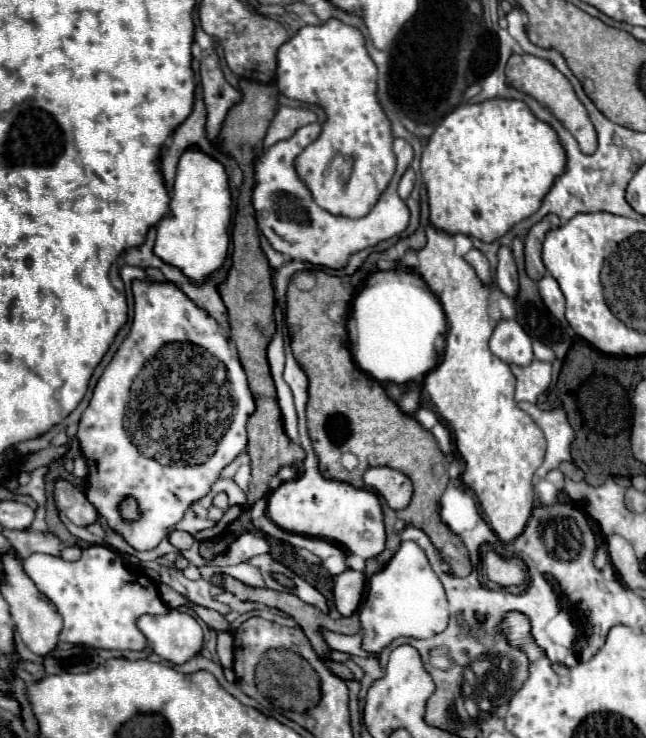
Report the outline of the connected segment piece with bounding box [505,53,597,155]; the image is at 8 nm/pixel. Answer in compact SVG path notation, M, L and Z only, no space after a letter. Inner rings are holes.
M527 53L511 55L505 69L505 77L507 77L507 85L533 97L541 107L547 107L561 121L561 125L577 139L579 149L585 155L591 155L597 149L597 133L593 129L593 123L589 121L589 115L585 113L585 107L581 105L581 101L577 101L577 95L573 93L573 87L569 85L569 81L561 73L557 73L557 69L549 65L549 61L527 55Z

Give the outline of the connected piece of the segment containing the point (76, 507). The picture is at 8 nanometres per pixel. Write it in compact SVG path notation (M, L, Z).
M59 479L55 483L55 503L57 509L79 527L87 527L97 519L97 511L89 503L85 493L81 493L75 485L65 479Z

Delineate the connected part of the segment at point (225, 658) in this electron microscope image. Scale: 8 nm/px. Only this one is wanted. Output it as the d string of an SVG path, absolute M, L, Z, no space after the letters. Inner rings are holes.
M217 631L217 655L223 669L233 667L233 633Z

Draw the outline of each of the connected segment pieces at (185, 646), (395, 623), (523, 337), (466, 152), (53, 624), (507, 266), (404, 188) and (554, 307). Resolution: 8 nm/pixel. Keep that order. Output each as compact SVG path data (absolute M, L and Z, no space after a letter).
M171 609L167 615L143 615L139 629L147 637L149 647L173 665L189 661L203 647L203 629L185 611Z
M403 541L391 561L371 575L365 603L359 611L363 649L367 653L381 653L397 637L429 639L441 633L449 621L445 591L421 547L413 541Z
M499 321L491 341L491 353L509 365L531 365L533 349L529 335L517 325L517 321Z
M493 99L493 101L477 103L477 105L459 105L453 113L443 117L443 121L433 131L433 137L429 139L427 147L423 149L423 177L425 177L425 185L427 185L427 197L429 197L429 223L445 233L463 233L463 235L477 237L481 241L491 243L497 237L501 237L503 233L507 233L517 221L521 221L521 219L529 217L529 213L537 211L537 205L541 205L541 197L545 197L545 193L549 191L549 185L553 185L553 177L557 177L557 173L561 173L561 169L565 169L565 151L561 149L561 145L557 145L557 135L553 133L553 129L549 125L545 125L537 117L533 117L533 113L529 111L529 107L523 101Z
M9 553L9 555L3 555L3 565L5 565L5 585L1 585L1 593L3 593L5 601L11 607L11 617L13 617L13 623L17 627L17 633L19 633L21 641L31 651L35 651L35 655L45 657L45 655L49 655L57 647L59 633L63 629L61 615L57 613L55 605L45 595L41 595L37 591L35 583L25 575L25 571L21 569L21 561L17 561Z
M503 245L499 249L497 257L499 257L499 263L497 263L497 269L495 269L495 283L505 295L515 297L517 295L517 267L515 267L511 249Z
M409 167L409 169L403 173L401 181L399 181L399 197L401 197L401 199L407 199L407 197L411 195L411 191L413 191L413 185L415 185L415 173L413 173L413 169Z
M545 275L539 281L539 295L545 303L545 307L557 317L559 321L565 321L565 297L557 285L557 281L551 275Z

